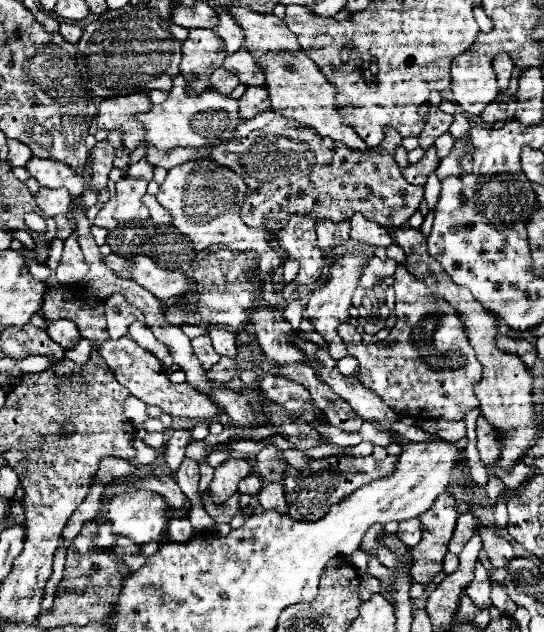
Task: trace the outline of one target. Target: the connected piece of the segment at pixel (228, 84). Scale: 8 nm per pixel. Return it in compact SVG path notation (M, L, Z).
M223 66L217 68L211 76L211 86L217 88L219 92L231 92L237 84L239 84L239 78L235 78L235 74Z

